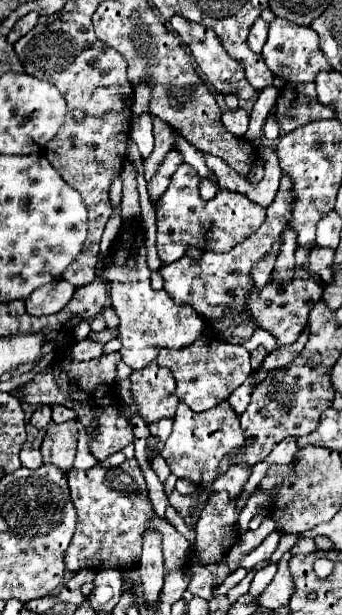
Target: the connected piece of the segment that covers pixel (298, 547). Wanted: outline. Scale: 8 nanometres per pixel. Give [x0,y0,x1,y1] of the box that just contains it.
[291,538,317,554]

